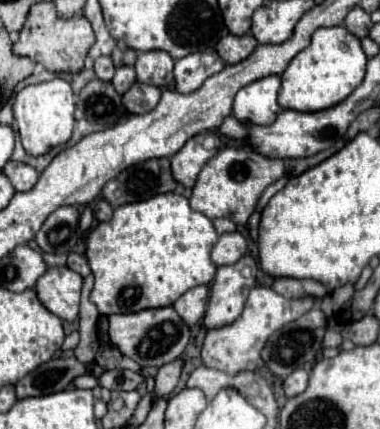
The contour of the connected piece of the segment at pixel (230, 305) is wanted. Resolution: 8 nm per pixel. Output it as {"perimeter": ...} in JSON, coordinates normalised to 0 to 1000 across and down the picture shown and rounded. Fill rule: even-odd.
{"perimeter":[[[655,594],[634,599],[613,618],[571,627],[539,725],[545,767],[587,762],[587,753],[613,753],[634,734],[645,697],[671,664],[676,632],[682,622]]]}

